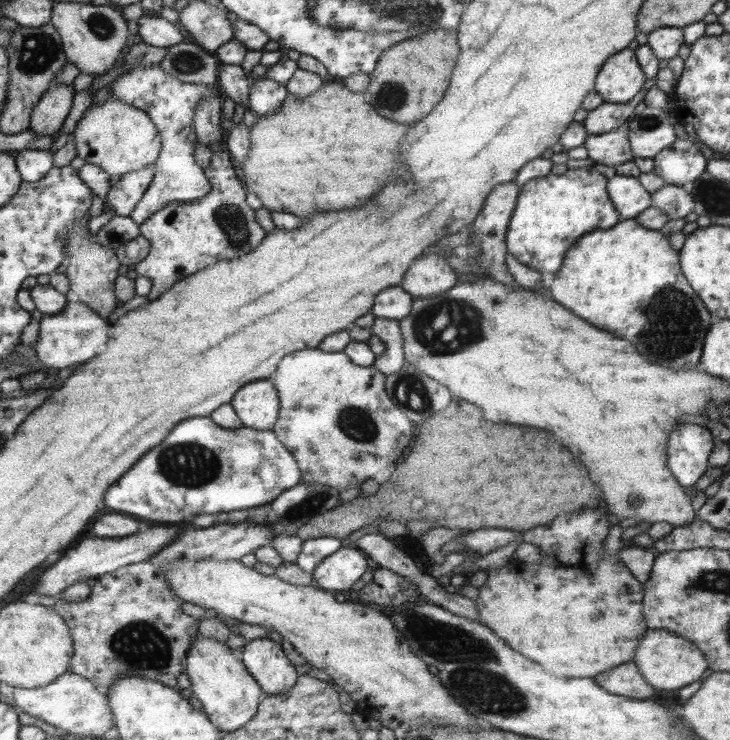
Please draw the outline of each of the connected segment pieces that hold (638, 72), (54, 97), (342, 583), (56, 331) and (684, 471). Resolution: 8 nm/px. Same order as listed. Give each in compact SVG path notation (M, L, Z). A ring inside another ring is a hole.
M625 48L606 59L596 82L596 92L604 102L628 103L642 90L645 70L636 57L634 50Z
M51 83L31 112L31 131L44 135L56 134L62 128L76 95L74 85Z
M344 542L344 546L326 557L312 574L313 580L323 590L346 590L360 580L368 570L368 557L355 545Z
M69 300L64 311L54 316L44 315L39 324L39 333L34 349L37 350L38 360L49 372L60 371L76 364L82 364L100 355L106 350L108 340L108 322L96 310L81 301Z
M691 423L674 427L666 454L668 468L682 486L689 489L706 473L713 447L712 433L706 427Z

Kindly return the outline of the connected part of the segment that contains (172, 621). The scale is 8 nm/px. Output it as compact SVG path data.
M144 561L129 564L114 574L99 579L86 600L67 601L56 596L56 603L52 608L68 622L76 641L73 666L70 670L93 681L98 689L106 692L126 673L134 673L136 676L176 688L176 680L186 668L190 646L193 646L199 632L198 618L186 613L184 604L185 601L165 580L162 570L152 564L152 561Z

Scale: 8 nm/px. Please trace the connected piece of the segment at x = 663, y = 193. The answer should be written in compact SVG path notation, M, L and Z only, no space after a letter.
M670 183L654 191L653 207L660 208L669 220L678 220L685 218L694 210L694 196L689 191L688 187L682 187Z

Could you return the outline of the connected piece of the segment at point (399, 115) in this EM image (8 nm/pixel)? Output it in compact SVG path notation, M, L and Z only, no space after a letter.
M430 30L390 48L390 52L382 56L382 64L377 63L378 72L374 70L371 74L370 104L374 104L382 116L398 120L398 124L414 124L426 118L450 86L452 68L460 56L458 36L456 30Z

